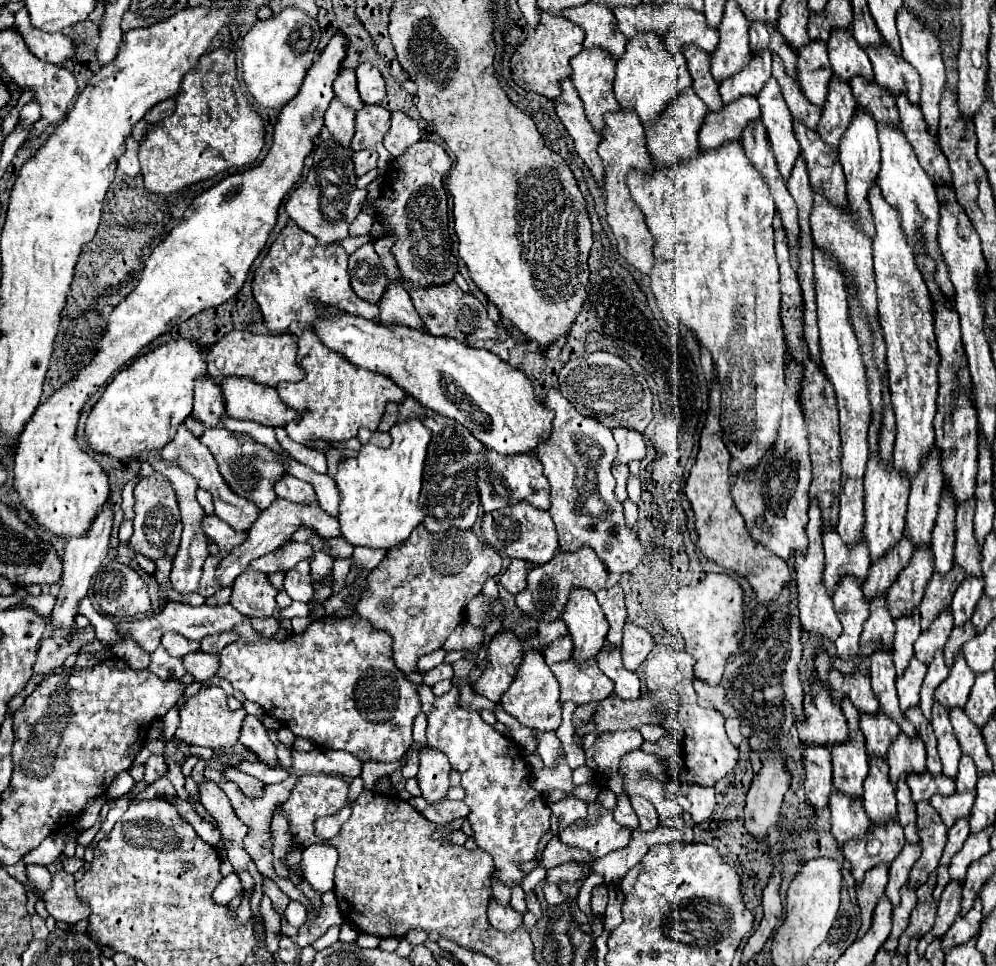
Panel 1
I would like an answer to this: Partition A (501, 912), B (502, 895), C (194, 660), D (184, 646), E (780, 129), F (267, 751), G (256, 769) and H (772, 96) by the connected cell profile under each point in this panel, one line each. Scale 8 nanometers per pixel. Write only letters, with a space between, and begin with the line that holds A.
A
B
C
D
E H
F
G

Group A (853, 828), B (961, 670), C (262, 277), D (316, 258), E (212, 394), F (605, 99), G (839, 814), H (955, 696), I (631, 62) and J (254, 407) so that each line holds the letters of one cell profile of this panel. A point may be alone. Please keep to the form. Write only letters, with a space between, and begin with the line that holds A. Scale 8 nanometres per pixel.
A G
B H
C D
E
F
I
J

